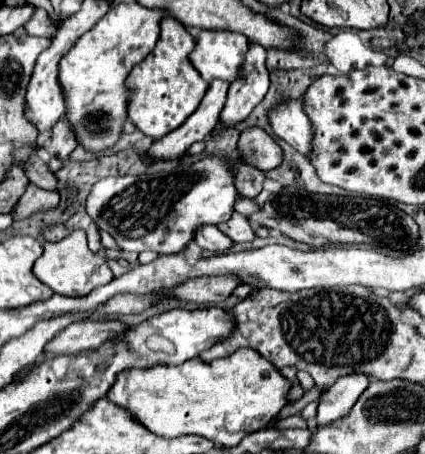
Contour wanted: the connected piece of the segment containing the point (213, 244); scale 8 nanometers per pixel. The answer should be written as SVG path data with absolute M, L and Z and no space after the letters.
M205 225L205 227L197 229L195 243L201 249L205 249L209 253L215 253L215 255L225 253L225 251L229 251L233 247L233 241L227 235L223 235L215 225Z

